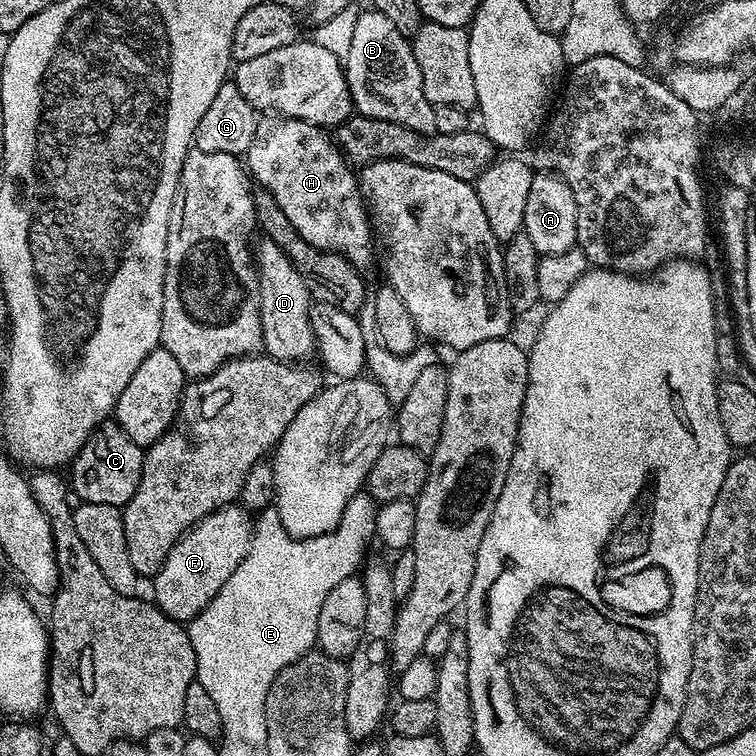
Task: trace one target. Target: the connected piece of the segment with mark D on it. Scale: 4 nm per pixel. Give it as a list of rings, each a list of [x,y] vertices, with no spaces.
[[[264,238],[255,245],[254,263],[260,279],[260,321],[262,322],[262,348],[276,360],[289,362],[307,361],[315,353],[316,340],[310,322],[312,305],[311,289],[290,258],[282,254],[280,247]]]

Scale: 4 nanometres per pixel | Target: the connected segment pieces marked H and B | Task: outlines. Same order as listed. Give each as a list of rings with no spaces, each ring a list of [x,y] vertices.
[[[265,115],[254,130],[254,142],[250,142],[246,153],[246,168],[263,191],[274,194],[274,202],[282,206],[290,226],[310,246],[337,252],[361,270],[371,266],[374,233],[360,195],[357,173],[323,127],[294,117]]]
[[[375,10],[361,11],[351,35],[350,52],[342,63],[352,95],[352,107],[359,115],[398,122],[421,134],[436,132],[434,106],[422,90],[422,70],[418,70],[409,37],[399,32],[386,14]]]

